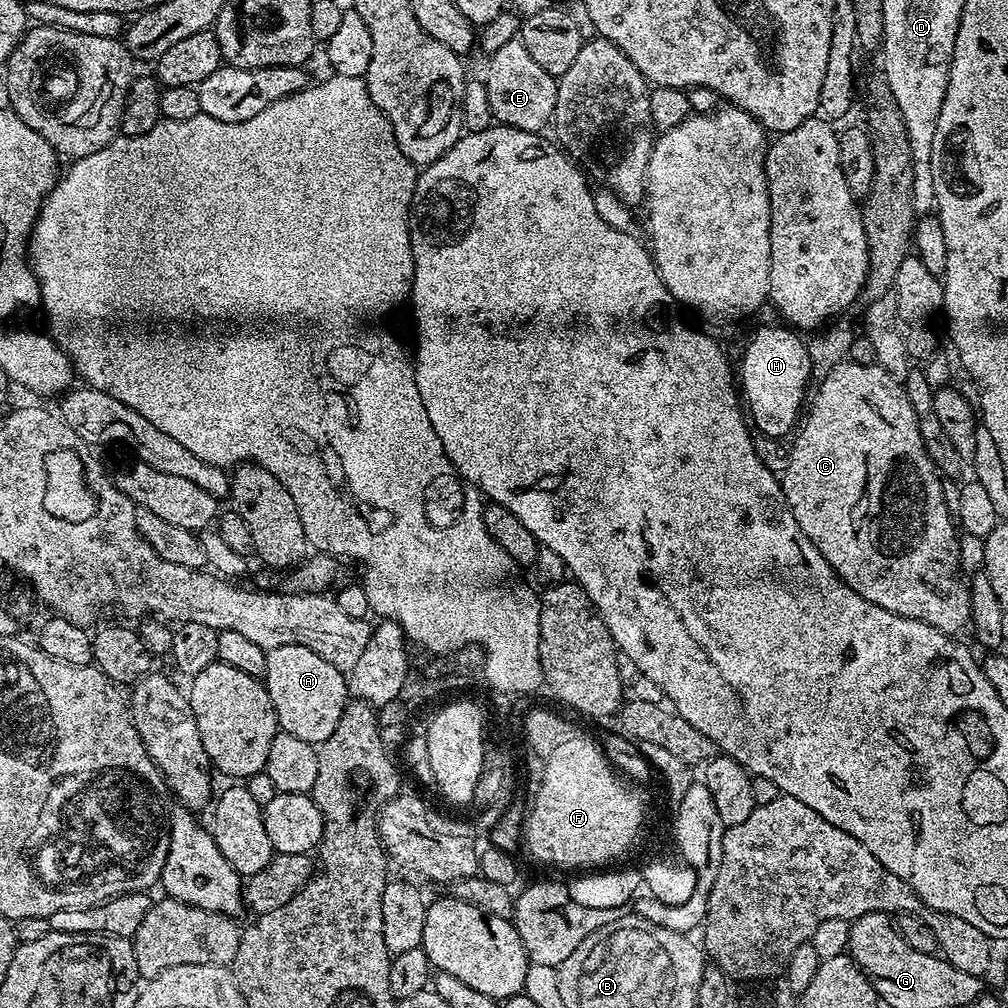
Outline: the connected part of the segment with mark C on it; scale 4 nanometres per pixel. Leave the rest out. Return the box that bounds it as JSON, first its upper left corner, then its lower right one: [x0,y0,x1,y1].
[782,358,972,634]

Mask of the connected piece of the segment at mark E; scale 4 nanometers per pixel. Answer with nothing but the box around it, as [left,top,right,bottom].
[486,39,557,133]

